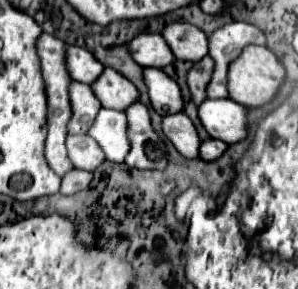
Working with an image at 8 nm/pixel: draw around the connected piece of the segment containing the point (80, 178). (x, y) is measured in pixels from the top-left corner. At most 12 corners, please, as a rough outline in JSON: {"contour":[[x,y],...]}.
{"contour":[[72,169],[62,177],[62,195],[74,195],[92,183],[94,175]]}

